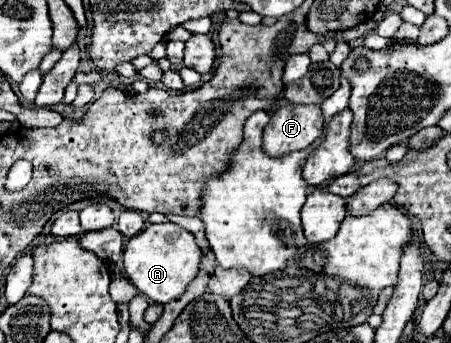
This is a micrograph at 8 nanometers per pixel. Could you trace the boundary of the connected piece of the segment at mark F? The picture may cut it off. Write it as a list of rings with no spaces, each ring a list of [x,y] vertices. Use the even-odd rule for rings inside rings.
[[[284,104],[264,128],[264,150],[268,156],[284,156],[308,148],[322,134],[322,110],[316,104]]]

